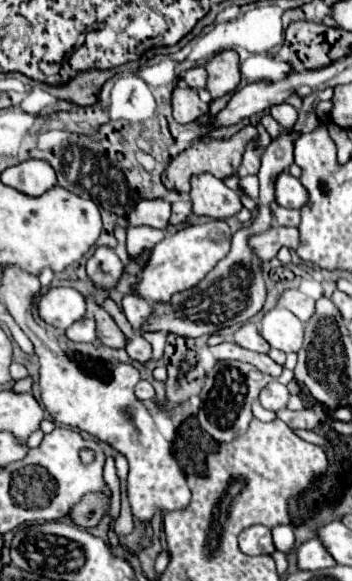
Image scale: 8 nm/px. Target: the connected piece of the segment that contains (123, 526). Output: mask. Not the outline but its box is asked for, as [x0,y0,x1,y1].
[115,481,133,535]

